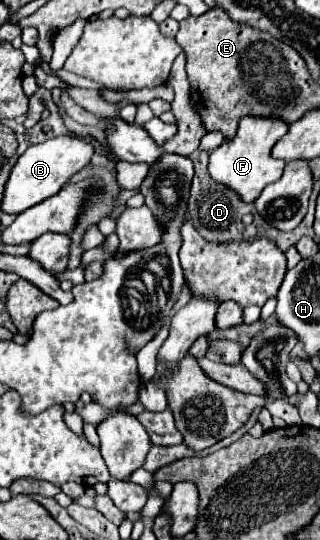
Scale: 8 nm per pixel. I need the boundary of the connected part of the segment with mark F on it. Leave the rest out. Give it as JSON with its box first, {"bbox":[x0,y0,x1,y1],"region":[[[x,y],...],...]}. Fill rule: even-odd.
{"bbox":[208,117,288,203],"region":[[[242,117],[238,131],[232,139],[224,141],[220,147],[216,147],[210,155],[208,171],[210,175],[234,191],[246,201],[252,203],[258,199],[262,189],[282,177],[286,161],[270,157],[270,151],[274,143],[288,131],[288,123],[282,123],[280,119],[266,119],[266,117]]]}

